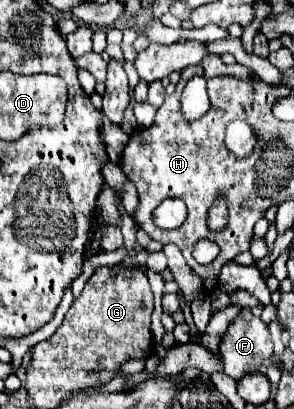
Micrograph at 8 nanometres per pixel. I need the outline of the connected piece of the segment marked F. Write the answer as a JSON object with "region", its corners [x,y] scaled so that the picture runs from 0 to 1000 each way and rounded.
{"region":[[[823,751],[748,824],[741,853],[762,868],[762,912],[810,932],[823,917],[878,907],[878,888],[925,868],[912,795],[864,775],[850,751]]]}

